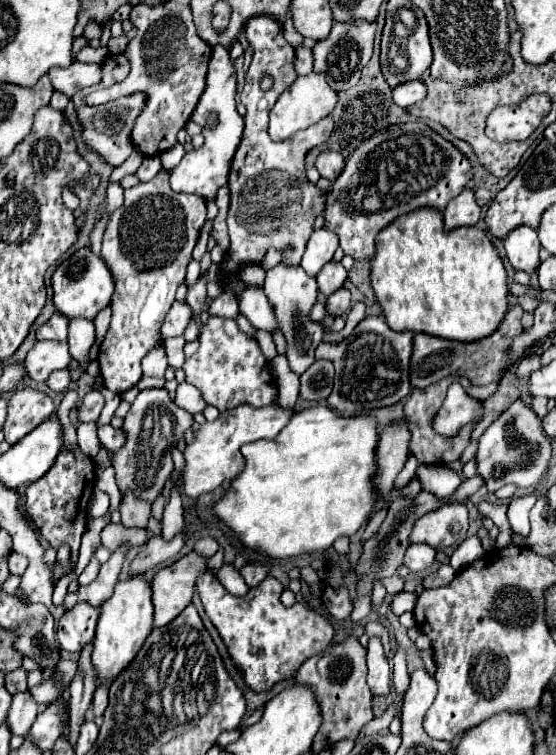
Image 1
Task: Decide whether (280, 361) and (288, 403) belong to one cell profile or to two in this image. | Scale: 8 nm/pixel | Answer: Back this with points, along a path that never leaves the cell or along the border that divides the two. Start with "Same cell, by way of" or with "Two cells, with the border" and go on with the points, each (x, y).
Same cell, by way of (286, 382)

